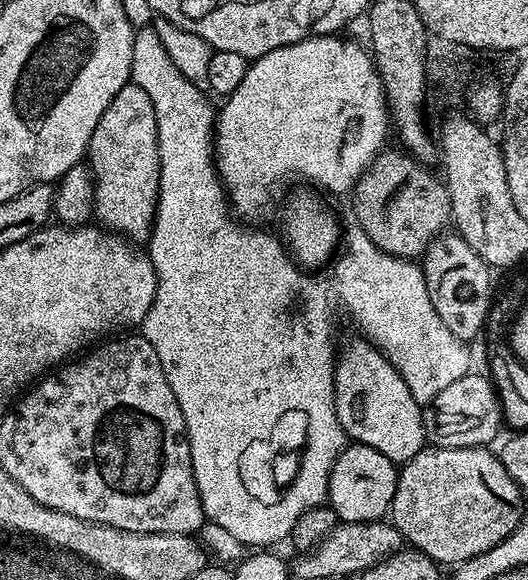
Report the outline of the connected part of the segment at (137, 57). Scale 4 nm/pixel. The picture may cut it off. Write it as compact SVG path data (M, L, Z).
M145 24L143 27L140 25L135 31L131 82L145 92L149 92L149 100L153 100L153 116L157 116L157 152L161 164L159 199L155 209L155 223L151 226L149 239L151 263L157 276L157 292L153 296L153 304L143 321L141 333L145 340L149 340L149 344L153 344L153 352L157 352L157 360L161 360L165 380L169 380L169 388L173 388L173 396L177 396L177 404L181 404L181 416L185 416L193 476L197 484L197 492L201 496L204 519L225 528L230 535L243 542L244 547L271 548L274 547L271 546L274 542L292 537L297 520L301 520L305 512L327 502L331 469L338 460L339 454L342 453L343 447L349 442L335 411L337 346L335 350L335 326L331 323L331 310L327 307L327 302L331 306L340 302L355 317L355 322L359 325L360 332L363 333L360 335L366 341L373 343L387 357L389 364L397 368L401 380L409 384L409 392L413 392L413 400L417 400L420 404L430 404L449 384L469 373L472 366L471 358L467 355L468 347L460 338L453 336L453 332L445 328L441 316L437 316L437 308L433 308L433 300L429 300L429 288L425 288L422 265L415 260L394 258L391 254L381 252L381 248L377 248L377 244L373 244L373 240L369 240L369 236L365 236L363 230L352 228L348 234L346 231L341 242L341 249L333 264L328 265L322 272L315 273L300 268L280 239L278 242L273 235L262 234L259 228L252 228L236 217L229 205L223 183L219 181L219 173L215 171L213 139L217 117L216 107L214 105L211 107L210 100L212 99L205 93L204 87L193 84L181 74L151 24Z

